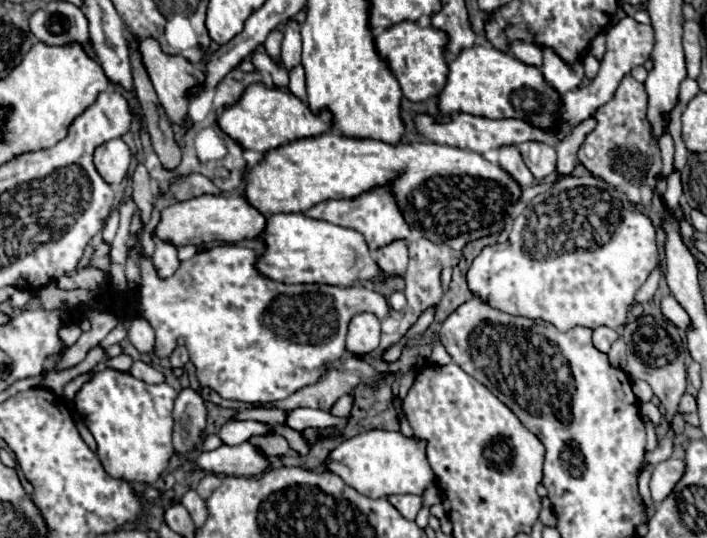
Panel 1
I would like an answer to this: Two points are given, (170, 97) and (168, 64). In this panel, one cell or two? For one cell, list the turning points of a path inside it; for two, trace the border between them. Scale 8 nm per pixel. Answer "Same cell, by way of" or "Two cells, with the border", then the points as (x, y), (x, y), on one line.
Same cell, by way of (161, 90)

